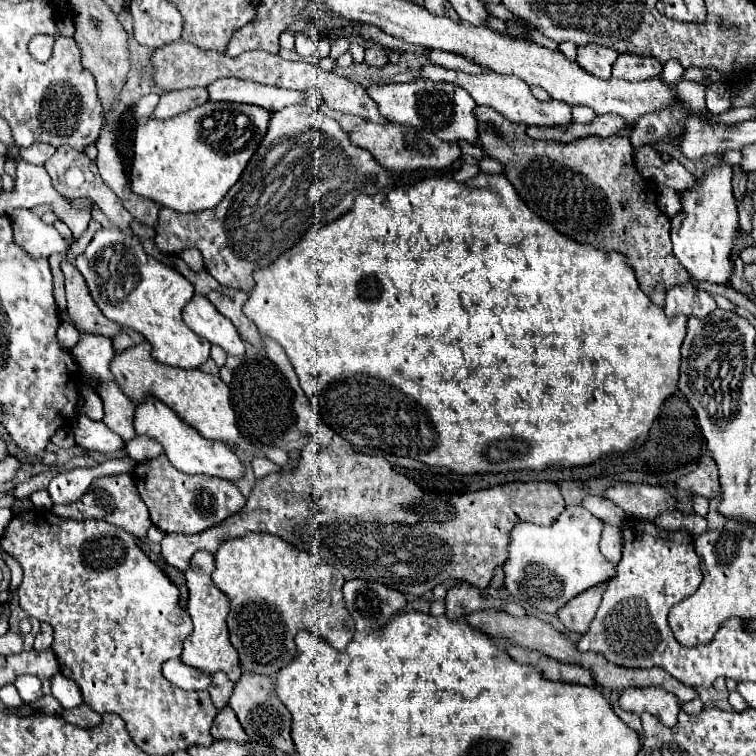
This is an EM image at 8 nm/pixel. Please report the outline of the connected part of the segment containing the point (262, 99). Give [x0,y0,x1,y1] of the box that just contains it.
[208,77,308,113]

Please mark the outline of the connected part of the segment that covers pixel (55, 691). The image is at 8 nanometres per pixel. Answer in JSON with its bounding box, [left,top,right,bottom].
[50,673,82,709]

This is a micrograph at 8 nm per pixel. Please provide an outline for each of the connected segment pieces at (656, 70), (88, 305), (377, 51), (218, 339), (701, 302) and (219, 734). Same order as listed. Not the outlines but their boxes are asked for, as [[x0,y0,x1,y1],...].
[[612,55,662,81],[60,261,120,337],[364,43,388,67],[184,295,244,355],[666,283,716,319],[210,707,250,743]]

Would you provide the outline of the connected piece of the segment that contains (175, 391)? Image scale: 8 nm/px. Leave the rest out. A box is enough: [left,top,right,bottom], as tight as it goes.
[110,341,254,451]

